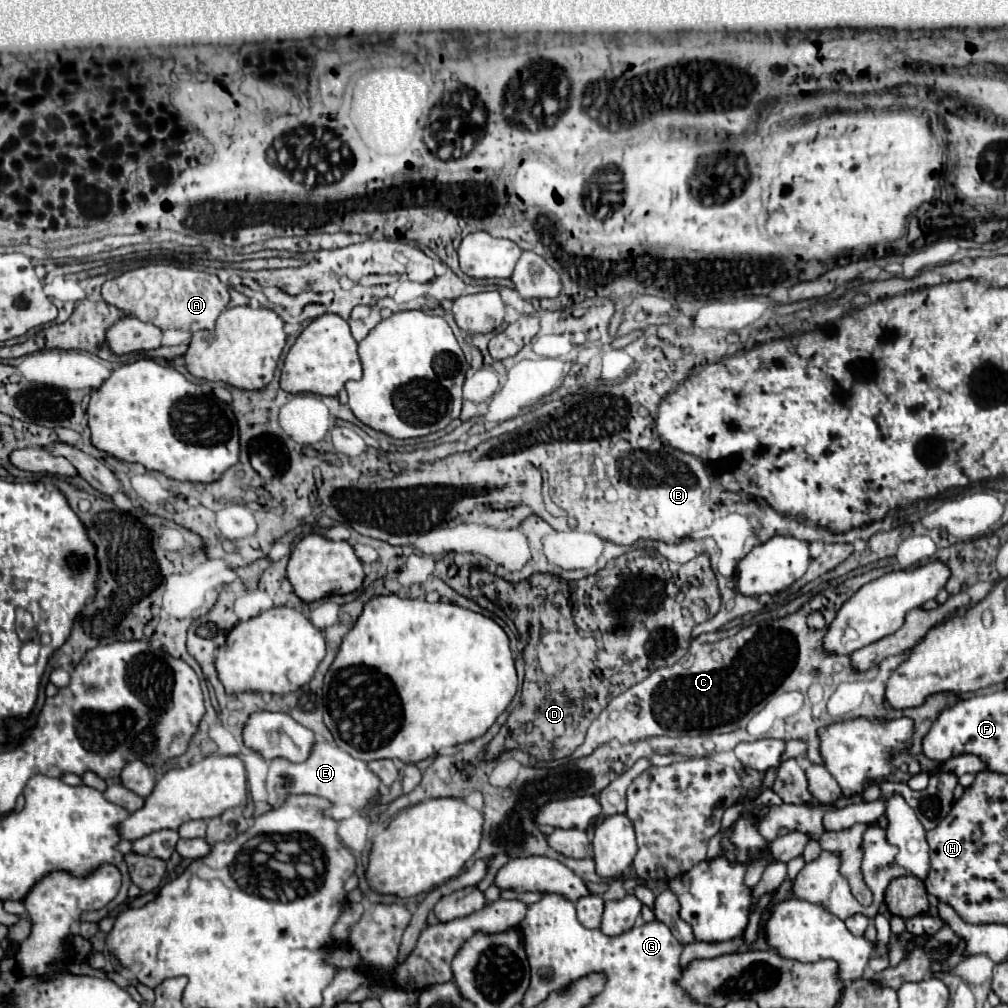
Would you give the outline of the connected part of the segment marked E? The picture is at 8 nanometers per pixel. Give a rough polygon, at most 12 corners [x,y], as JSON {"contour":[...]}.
{"contour":[[324,740],[306,762],[270,762],[268,804],[314,794],[344,820],[378,794],[366,762]]}

